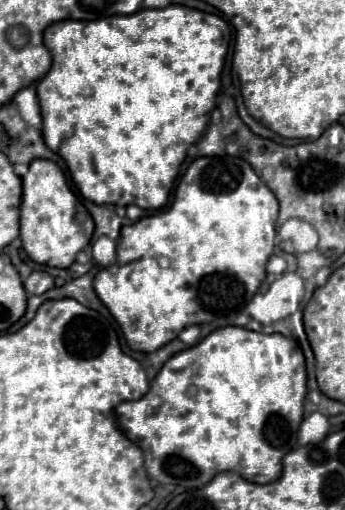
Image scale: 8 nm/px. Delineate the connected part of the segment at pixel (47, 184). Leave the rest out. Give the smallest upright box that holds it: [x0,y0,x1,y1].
[21,159,93,267]

